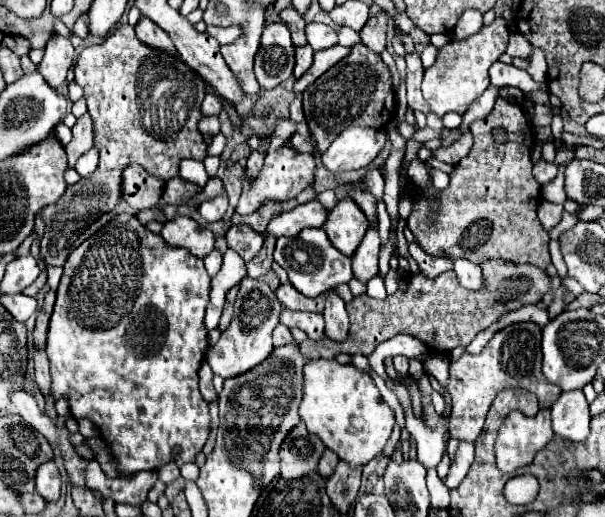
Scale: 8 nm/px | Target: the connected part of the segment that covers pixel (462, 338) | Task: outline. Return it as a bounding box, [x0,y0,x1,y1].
[300,260,552,358]

